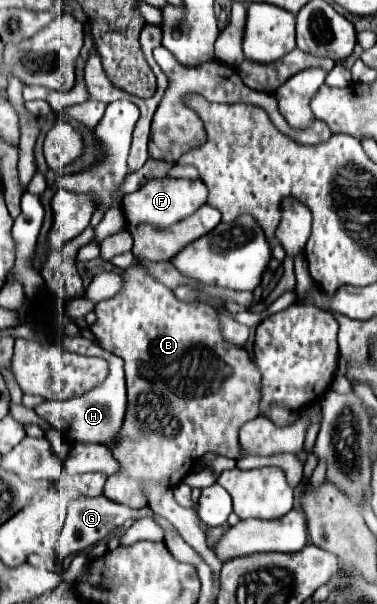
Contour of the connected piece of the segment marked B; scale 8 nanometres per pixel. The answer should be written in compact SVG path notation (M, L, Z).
M205 204L187 220L181 220L167 230L155 230L151 226L131 228L129 232L135 240L133 254L137 260L121 272L123 288L113 298L101 300L95 306L97 322L91 326L91 332L97 336L101 348L123 358L129 398L119 448L115 450L115 458L121 462L123 470L107 480L103 494L117 504L127 504L129 508L141 508L147 504L145 496L139 492L141 480L157 480L175 488L191 472L197 458L207 452L235 460L241 458L243 450L239 446L237 430L249 418L255 418L259 408L259 370L245 348L231 346L221 338L215 308L208 303L207 310L205 302L189 304L175 298L175 294L165 284L157 282L141 264L143 260L169 262L183 250L183 246L211 232L217 226L217 216L217 208Z

